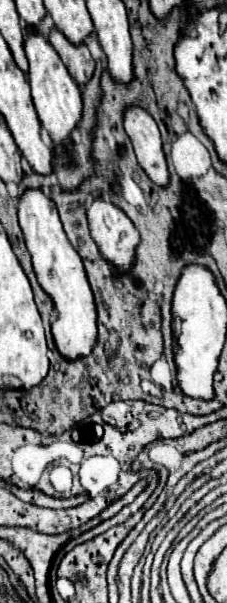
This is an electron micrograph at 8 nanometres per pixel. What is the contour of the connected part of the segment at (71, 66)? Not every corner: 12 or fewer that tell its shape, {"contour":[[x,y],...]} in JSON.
{"contour":[[58,29],[48,41],[60,55],[68,73],[84,87],[96,63],[86,45],[70,45]]}

